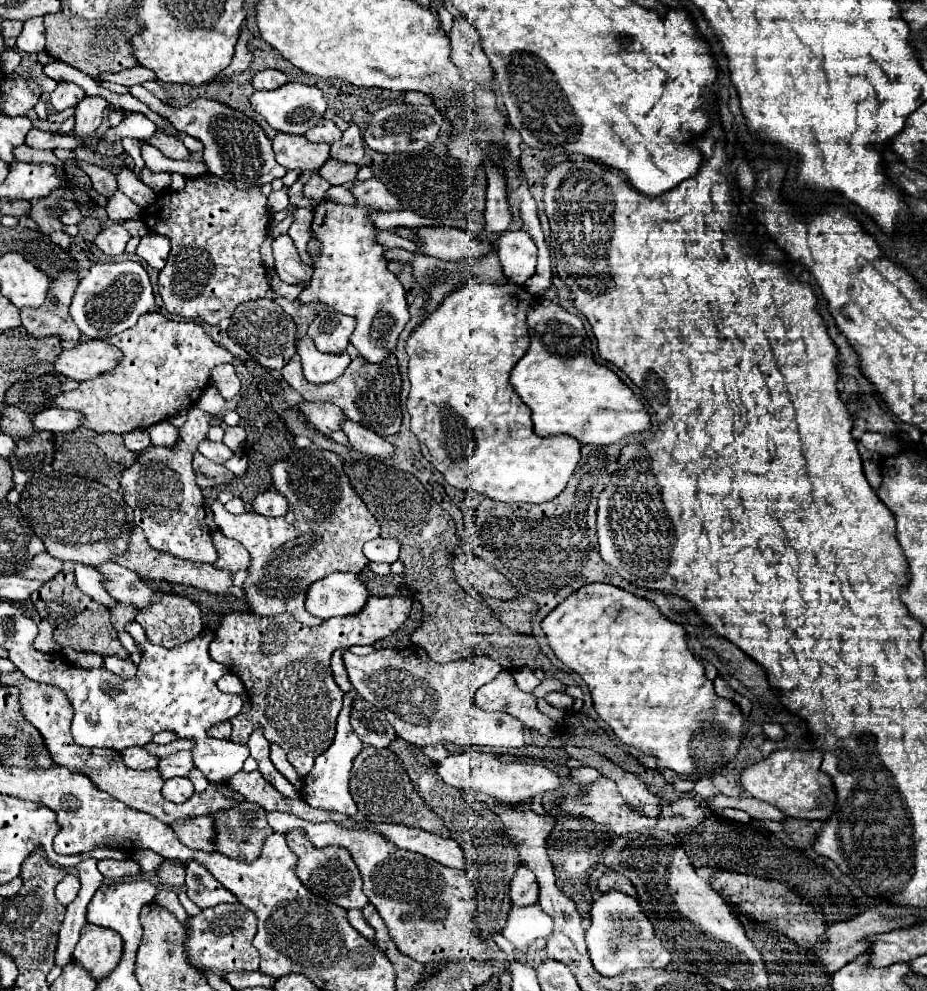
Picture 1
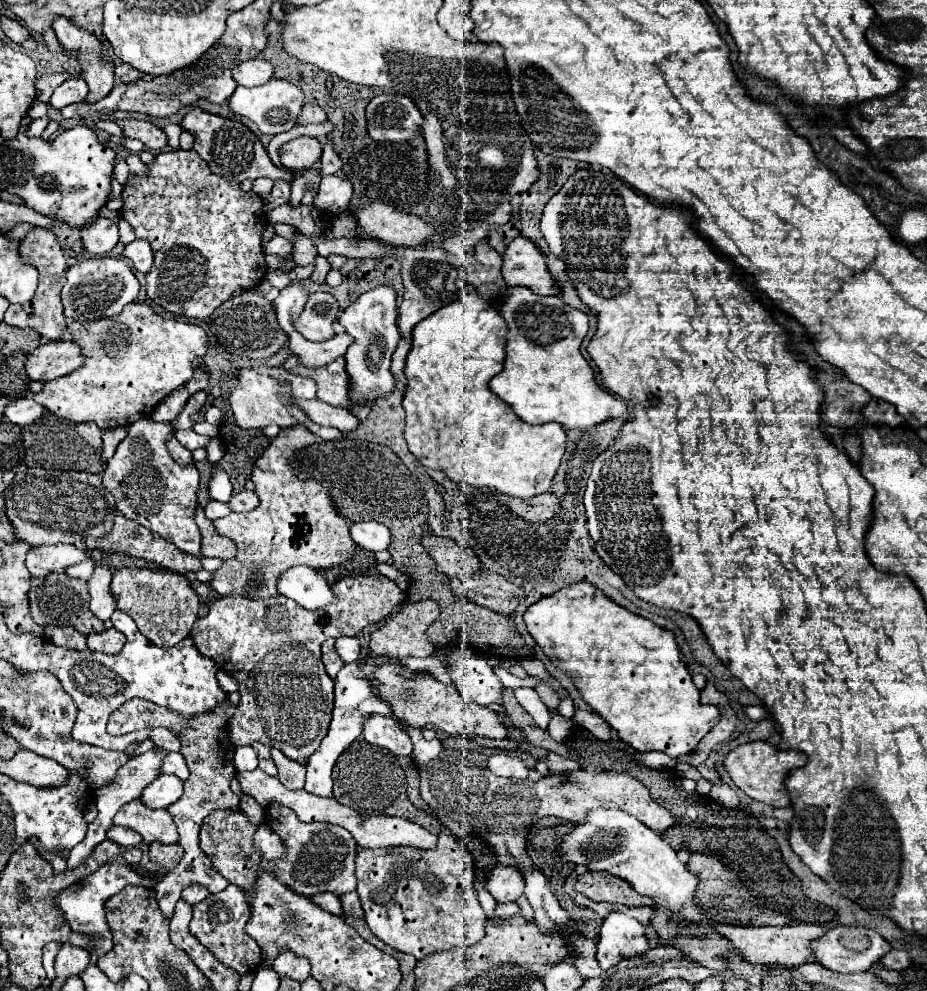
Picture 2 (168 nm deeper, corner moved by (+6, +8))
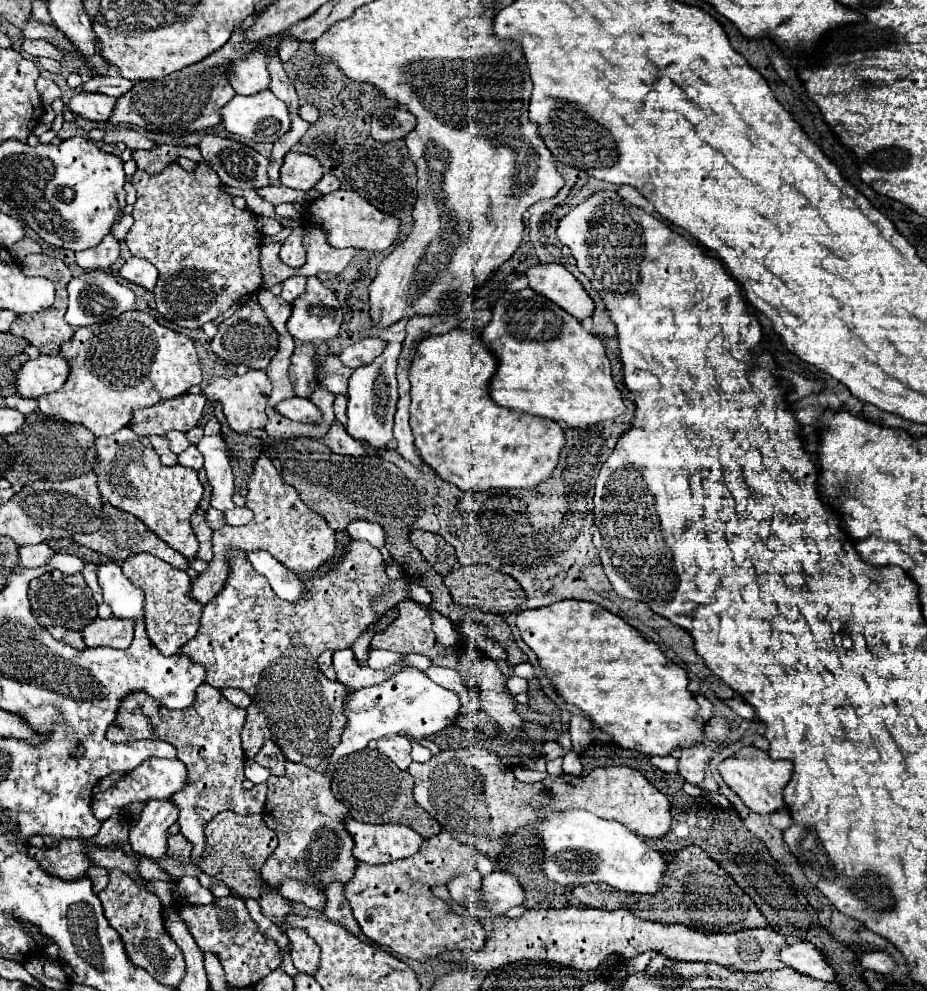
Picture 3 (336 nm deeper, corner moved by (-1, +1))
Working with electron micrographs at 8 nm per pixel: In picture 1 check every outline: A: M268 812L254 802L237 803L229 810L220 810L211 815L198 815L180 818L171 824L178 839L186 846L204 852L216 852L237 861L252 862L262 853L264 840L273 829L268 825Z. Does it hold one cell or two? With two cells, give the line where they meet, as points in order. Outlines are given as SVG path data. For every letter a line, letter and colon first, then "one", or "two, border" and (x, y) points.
A: two, border (211, 815), (214, 834), (212, 844), (215, 849)

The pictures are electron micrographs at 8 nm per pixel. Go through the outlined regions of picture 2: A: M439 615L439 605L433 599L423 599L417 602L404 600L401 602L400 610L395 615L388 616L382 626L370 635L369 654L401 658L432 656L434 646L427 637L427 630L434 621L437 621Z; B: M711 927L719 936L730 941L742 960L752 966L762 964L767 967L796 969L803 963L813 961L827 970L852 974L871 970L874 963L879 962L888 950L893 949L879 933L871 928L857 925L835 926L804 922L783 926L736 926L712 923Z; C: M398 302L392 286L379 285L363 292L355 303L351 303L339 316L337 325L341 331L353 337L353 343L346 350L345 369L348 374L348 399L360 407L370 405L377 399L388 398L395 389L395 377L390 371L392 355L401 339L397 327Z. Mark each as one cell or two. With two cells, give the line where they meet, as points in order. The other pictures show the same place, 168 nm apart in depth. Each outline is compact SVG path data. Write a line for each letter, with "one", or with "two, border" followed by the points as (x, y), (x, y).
A: one
B: two, border (830, 925), (825, 932), (809, 944), (812, 960)
C: one

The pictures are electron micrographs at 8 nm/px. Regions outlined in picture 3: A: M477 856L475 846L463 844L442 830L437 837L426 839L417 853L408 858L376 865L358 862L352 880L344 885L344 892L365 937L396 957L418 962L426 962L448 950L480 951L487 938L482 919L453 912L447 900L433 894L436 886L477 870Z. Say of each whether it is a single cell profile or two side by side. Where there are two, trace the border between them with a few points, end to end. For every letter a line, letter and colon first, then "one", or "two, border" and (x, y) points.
A: one

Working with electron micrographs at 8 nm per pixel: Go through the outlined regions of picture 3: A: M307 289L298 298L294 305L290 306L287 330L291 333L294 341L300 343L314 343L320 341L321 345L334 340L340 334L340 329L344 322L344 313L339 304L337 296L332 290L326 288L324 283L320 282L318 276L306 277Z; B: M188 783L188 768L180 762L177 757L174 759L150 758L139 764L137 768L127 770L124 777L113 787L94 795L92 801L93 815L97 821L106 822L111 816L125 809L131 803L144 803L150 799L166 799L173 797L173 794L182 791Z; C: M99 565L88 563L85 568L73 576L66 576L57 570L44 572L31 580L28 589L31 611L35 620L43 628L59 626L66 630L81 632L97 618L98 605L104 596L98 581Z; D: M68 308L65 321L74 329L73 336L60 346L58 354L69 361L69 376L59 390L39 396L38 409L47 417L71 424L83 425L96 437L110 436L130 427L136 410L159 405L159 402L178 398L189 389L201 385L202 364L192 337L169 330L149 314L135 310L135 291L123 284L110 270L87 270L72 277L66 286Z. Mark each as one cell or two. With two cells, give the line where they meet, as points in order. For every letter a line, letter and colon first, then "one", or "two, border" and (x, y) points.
A: one
B: one
C: two, border (80, 572), (90, 589), (97, 605)
D: two, border (134, 309), (123, 311), (114, 318), (82, 325), (74, 329)

